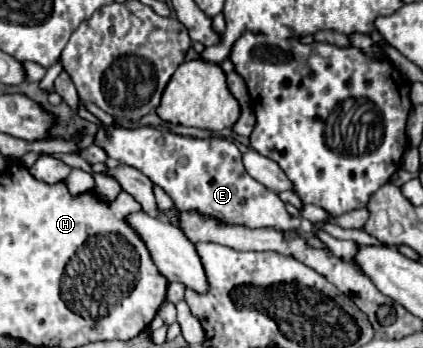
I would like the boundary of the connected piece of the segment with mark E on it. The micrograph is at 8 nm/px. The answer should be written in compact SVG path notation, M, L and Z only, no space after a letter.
M135 127L109 133L99 129L95 143L103 147L109 157L143 171L173 199L179 211L195 211L205 219L219 221L219 225L243 225L249 229L271 227L283 233L291 231L301 235L299 217L289 215L277 193L255 181L245 171L239 147L227 137L195 139L167 129Z

